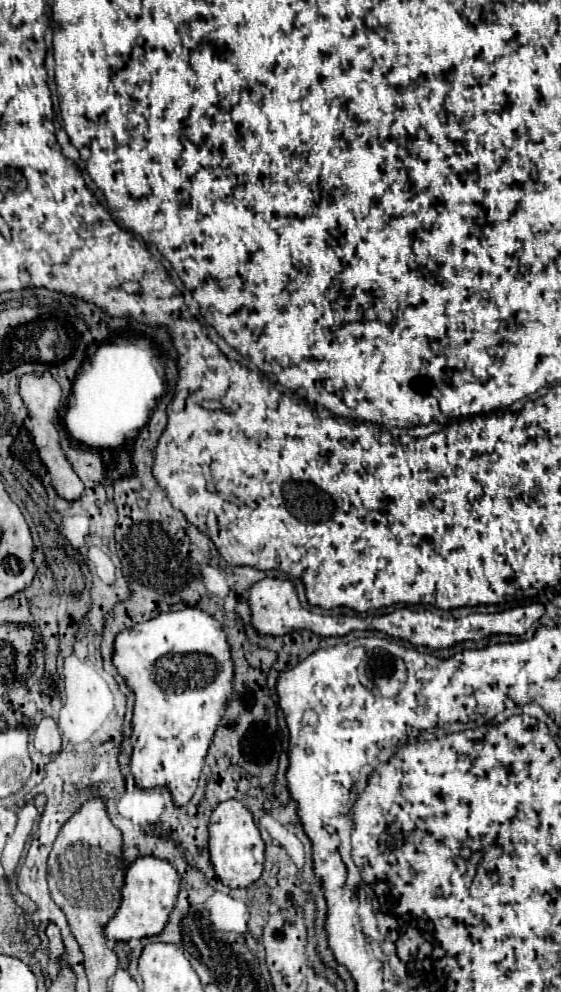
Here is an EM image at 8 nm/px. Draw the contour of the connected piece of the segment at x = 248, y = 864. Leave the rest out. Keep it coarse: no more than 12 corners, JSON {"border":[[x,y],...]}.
{"border":[[238,800],[210,816],[210,862],[246,888],[264,870],[264,842]]}

